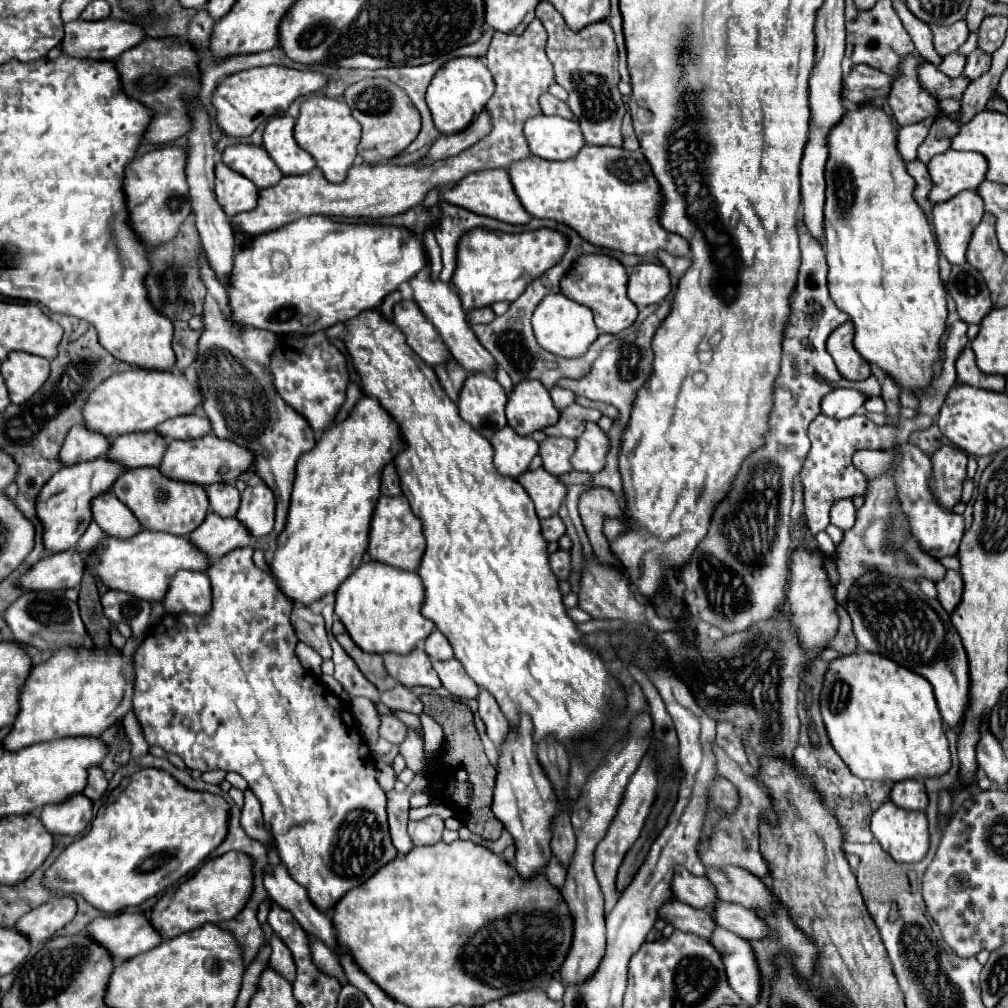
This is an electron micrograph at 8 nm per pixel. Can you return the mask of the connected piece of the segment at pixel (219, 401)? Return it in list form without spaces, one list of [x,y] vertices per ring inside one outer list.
[[[199,253],[199,279],[207,287],[203,305],[203,331],[199,337],[199,355],[195,361],[199,391],[203,395],[203,411],[211,421],[213,433],[219,439],[229,439],[253,451],[253,467],[257,477],[275,493],[277,501],[277,529],[281,533],[287,521],[291,487],[295,481],[295,465],[301,453],[315,447],[313,429],[303,415],[287,405],[273,385],[269,361],[279,337],[259,329],[235,329],[229,321],[227,289],[219,283],[205,253]]]

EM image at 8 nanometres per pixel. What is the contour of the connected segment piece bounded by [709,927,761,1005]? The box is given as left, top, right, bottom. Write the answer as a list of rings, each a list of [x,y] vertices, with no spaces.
[[[721,927],[713,931],[709,943],[715,945],[723,959],[727,981],[733,987],[733,991],[743,999],[745,1005],[753,1005],[753,1001],[757,1001],[759,997],[761,985],[751,945],[739,935]]]

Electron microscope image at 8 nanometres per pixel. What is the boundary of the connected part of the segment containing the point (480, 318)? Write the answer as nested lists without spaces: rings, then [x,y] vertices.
[[[481,307],[481,309],[469,311],[469,313],[467,313],[467,319],[469,319],[469,323],[475,325],[475,323],[489,323],[489,321],[495,319],[495,315],[493,315],[491,307]]]

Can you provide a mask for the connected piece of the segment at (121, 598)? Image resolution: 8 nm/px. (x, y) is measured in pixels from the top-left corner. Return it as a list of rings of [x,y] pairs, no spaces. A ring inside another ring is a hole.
[[[107,591],[101,597],[101,605],[105,615],[113,623],[127,623],[133,631],[133,639],[141,637],[147,627],[149,627],[149,617],[151,617],[151,603],[145,599],[137,599],[129,593],[123,591]]]

